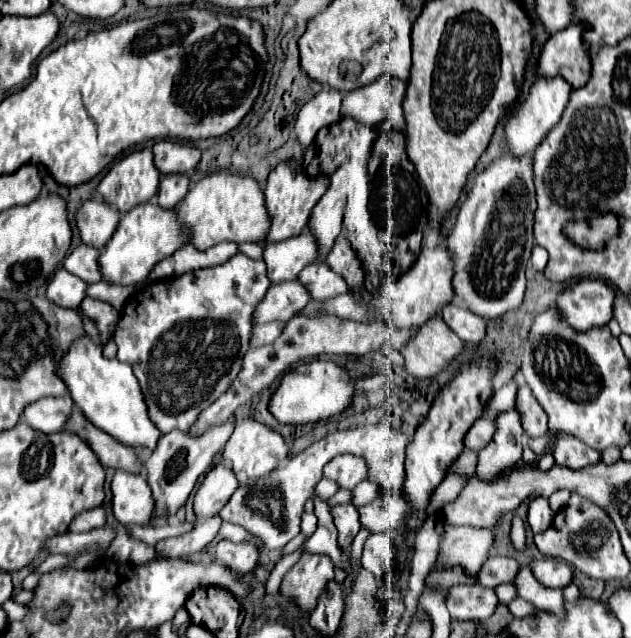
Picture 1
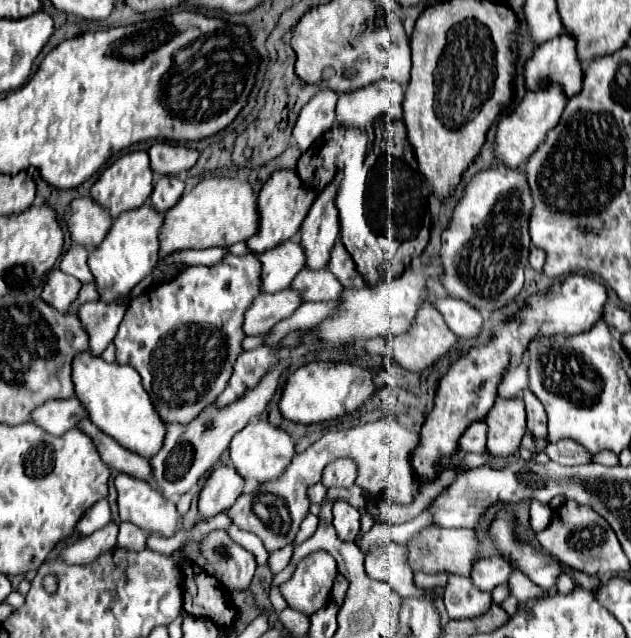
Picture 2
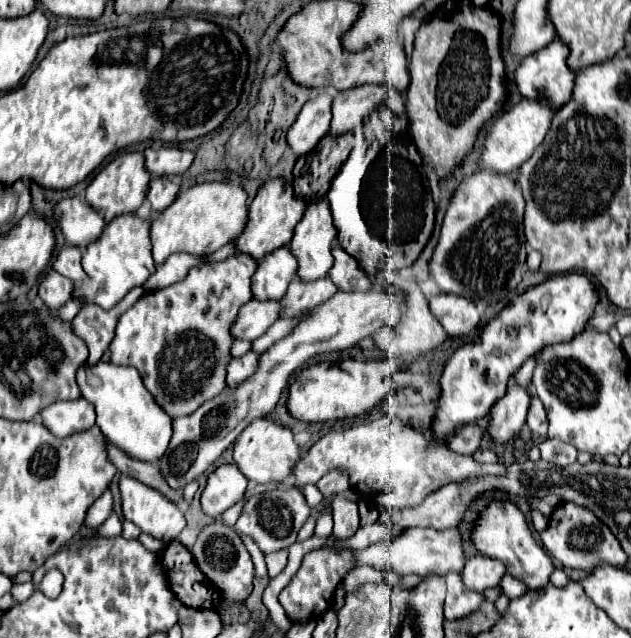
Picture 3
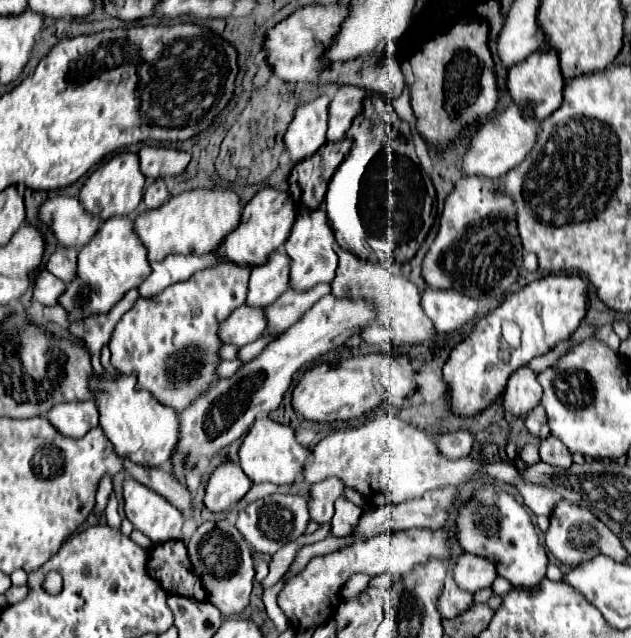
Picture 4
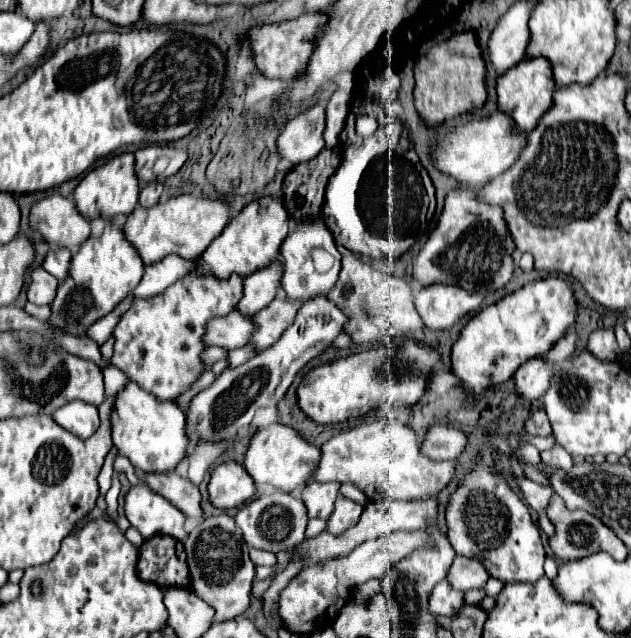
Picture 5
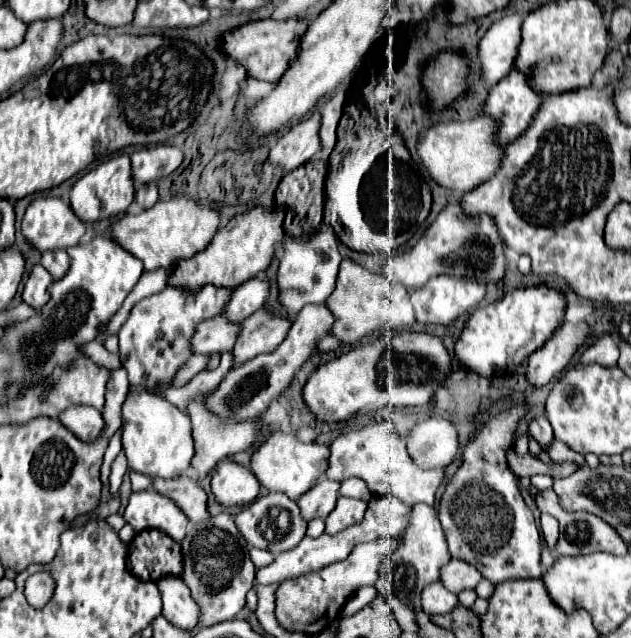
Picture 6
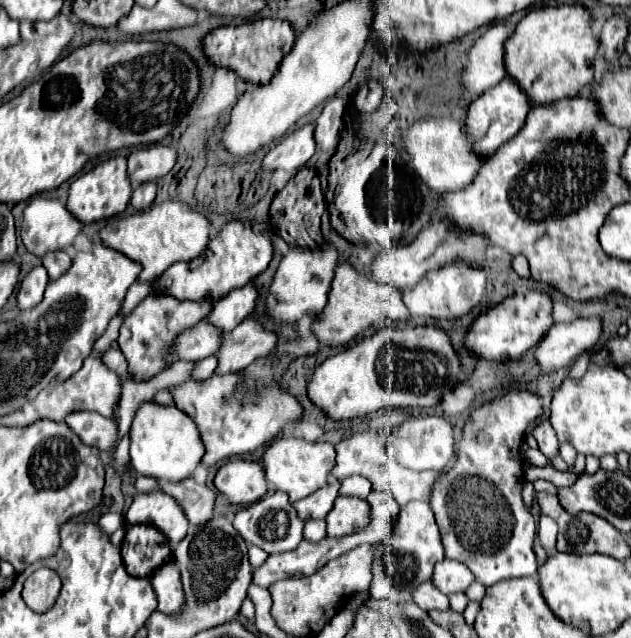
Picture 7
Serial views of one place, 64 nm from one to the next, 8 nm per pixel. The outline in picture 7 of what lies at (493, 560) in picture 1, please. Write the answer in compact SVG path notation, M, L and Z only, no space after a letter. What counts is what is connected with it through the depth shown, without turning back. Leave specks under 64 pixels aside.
M442 560L440 564L436 564L432 574L432 584L436 584L436 588L444 594L464 592L472 582L472 572L456 560Z

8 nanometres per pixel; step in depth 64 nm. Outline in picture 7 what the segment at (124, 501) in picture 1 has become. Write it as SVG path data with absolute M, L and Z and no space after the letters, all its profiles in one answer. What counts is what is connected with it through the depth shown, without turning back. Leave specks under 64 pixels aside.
M150 492L150 494L136 494L130 510L126 512L126 520L130 524L152 524L164 536L168 536L168 542L172 548L186 536L188 530L188 518L184 516L184 510L172 496L164 492Z

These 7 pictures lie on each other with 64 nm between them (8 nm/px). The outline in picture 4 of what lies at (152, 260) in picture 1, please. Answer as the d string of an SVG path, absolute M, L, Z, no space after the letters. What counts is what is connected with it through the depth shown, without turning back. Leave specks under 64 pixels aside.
M126 216L106 220L96 236L78 252L76 264L76 278L66 284L64 294L58 298L58 306L66 310L70 324L98 312L108 312L130 288L138 288L150 274L146 250L132 228L132 220Z

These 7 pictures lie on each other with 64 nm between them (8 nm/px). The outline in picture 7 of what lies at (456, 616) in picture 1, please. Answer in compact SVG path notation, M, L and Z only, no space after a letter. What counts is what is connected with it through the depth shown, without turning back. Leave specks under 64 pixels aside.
M432 582L420 584L412 592L412 600L426 612L430 612L430 610L448 610L448 596L442 594L440 590L436 590L436 586Z

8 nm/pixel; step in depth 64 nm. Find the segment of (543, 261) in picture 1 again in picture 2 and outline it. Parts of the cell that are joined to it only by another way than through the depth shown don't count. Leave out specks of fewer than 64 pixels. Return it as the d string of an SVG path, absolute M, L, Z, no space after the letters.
M532 248L529 254L529 264L536 271L542 271L546 259L545 252L538 250L538 248Z

